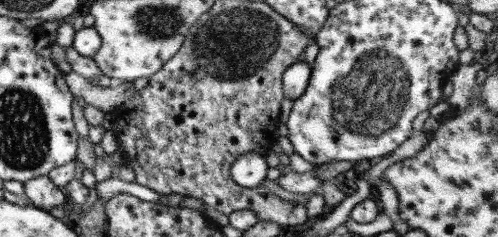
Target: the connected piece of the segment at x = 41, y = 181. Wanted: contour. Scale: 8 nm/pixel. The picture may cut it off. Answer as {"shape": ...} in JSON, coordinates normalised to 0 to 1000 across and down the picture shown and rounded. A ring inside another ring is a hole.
{"shape":[[[98,738],[54,759],[48,810],[58,840],[58,861],[78,882],[94,886],[110,869],[127,869],[133,844],[124,802],[100,759]]]}

